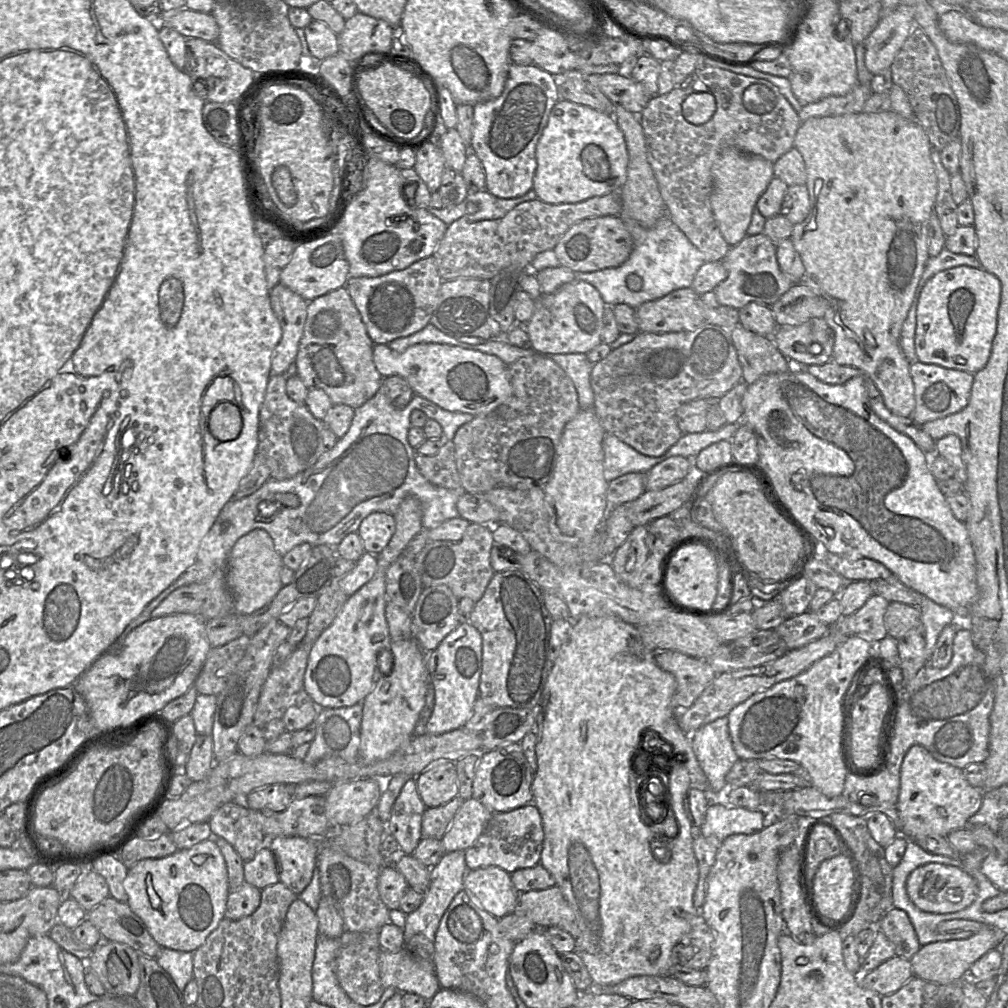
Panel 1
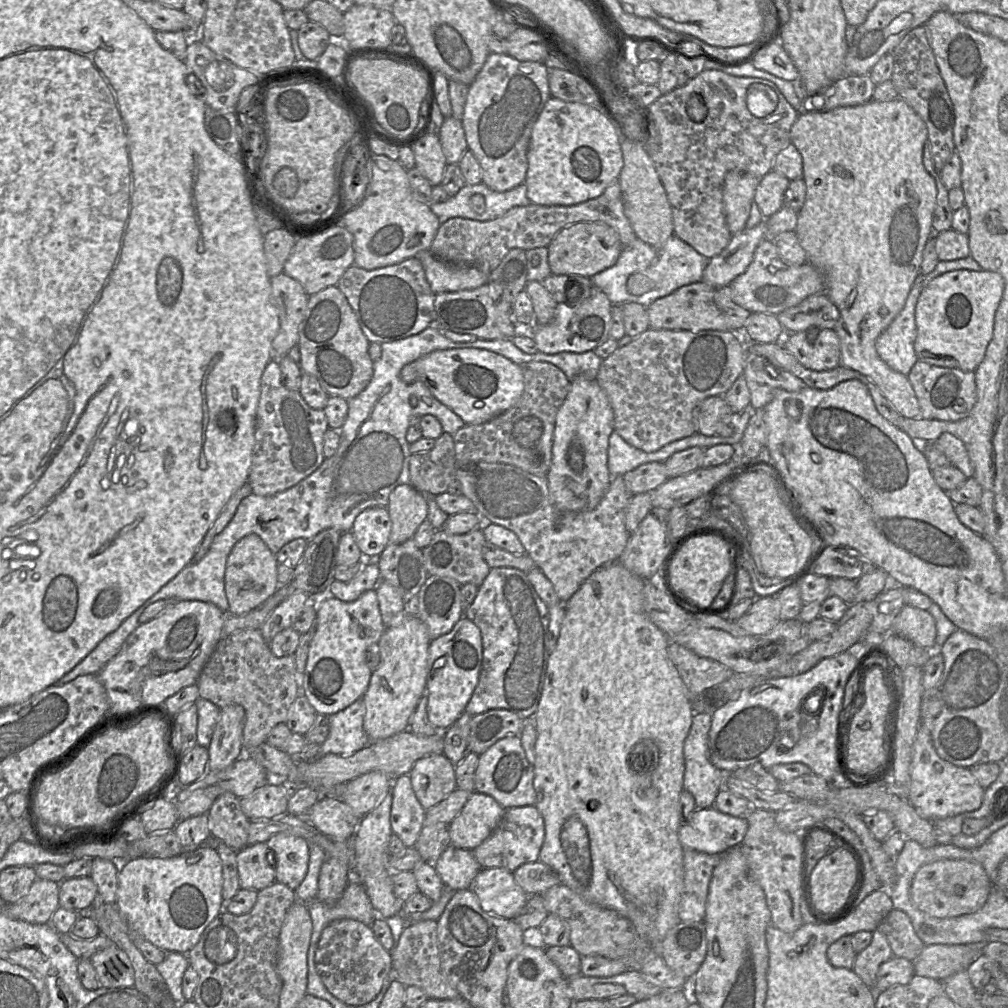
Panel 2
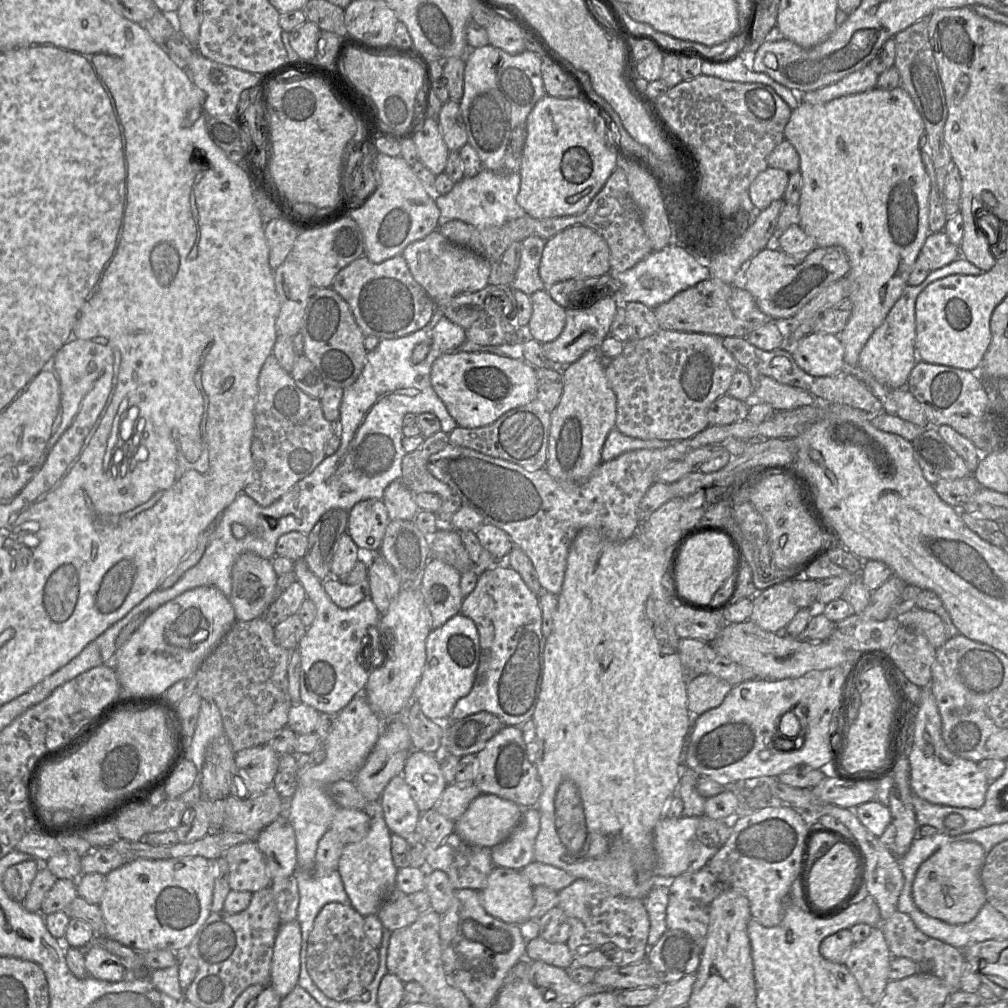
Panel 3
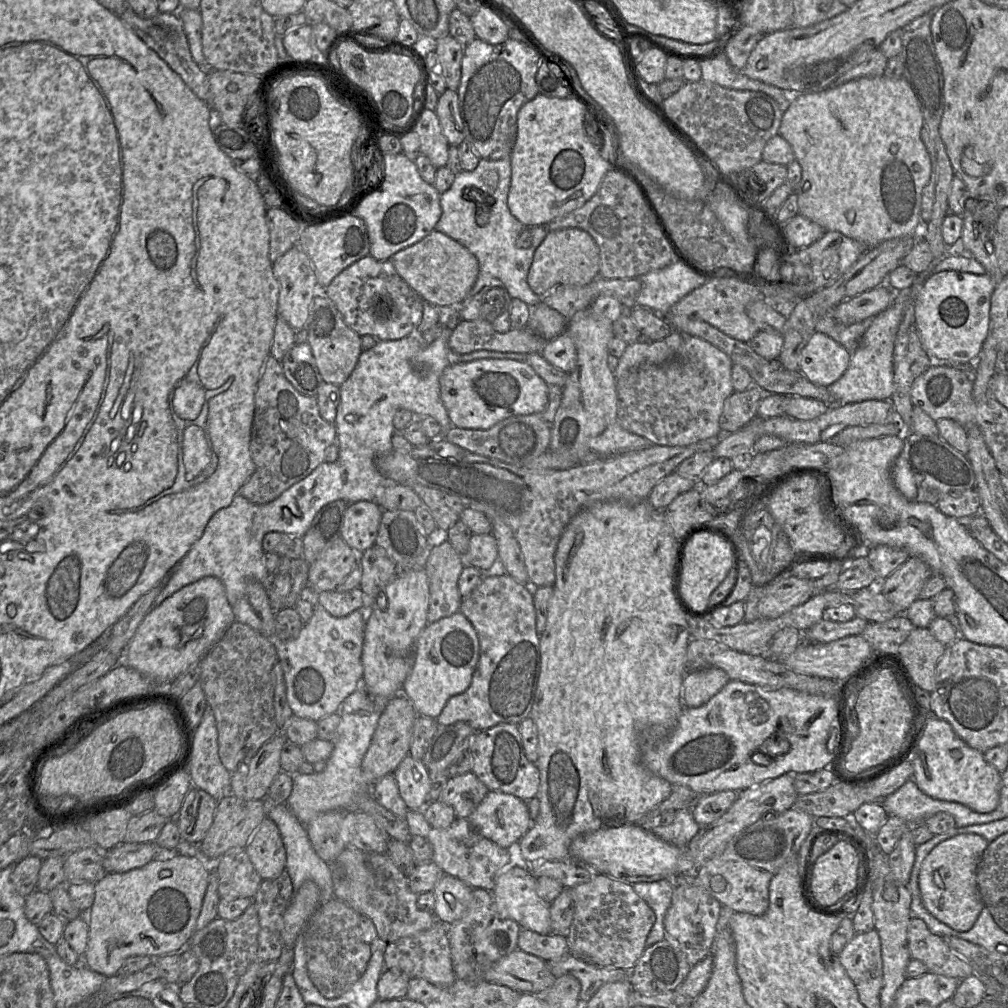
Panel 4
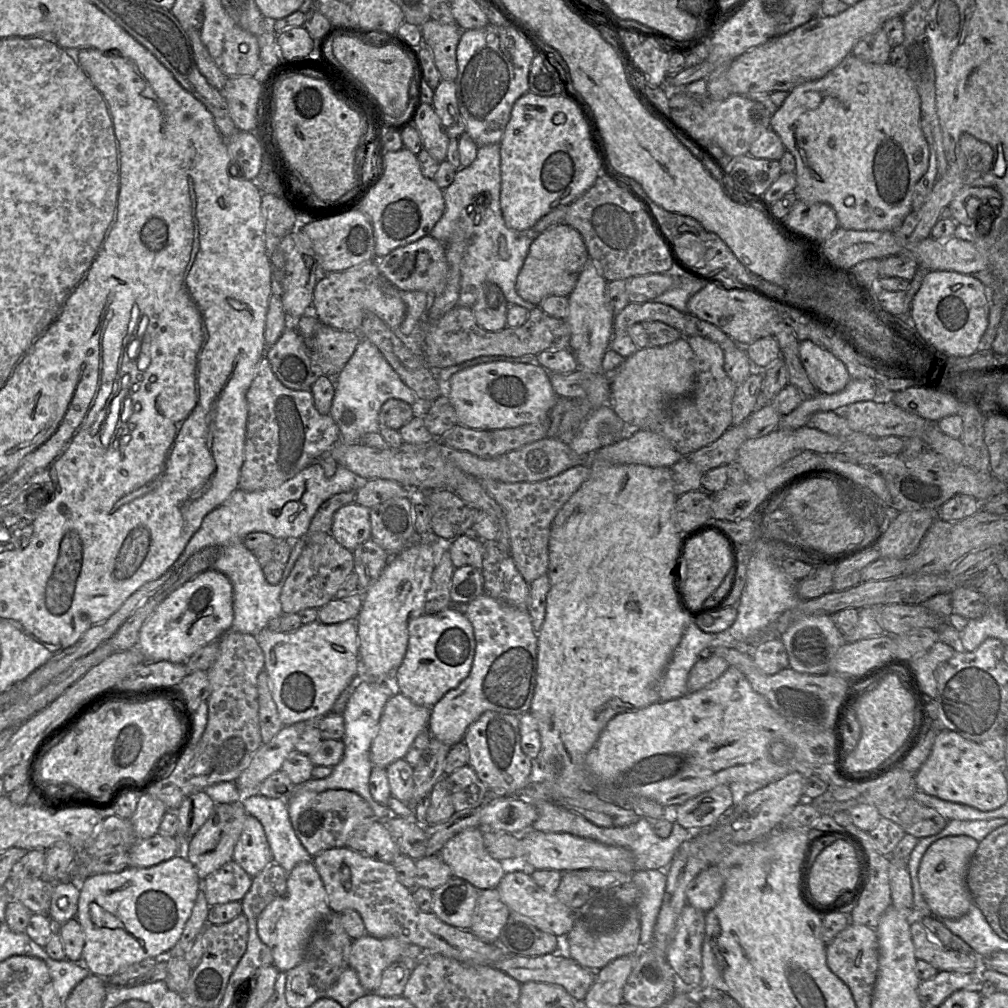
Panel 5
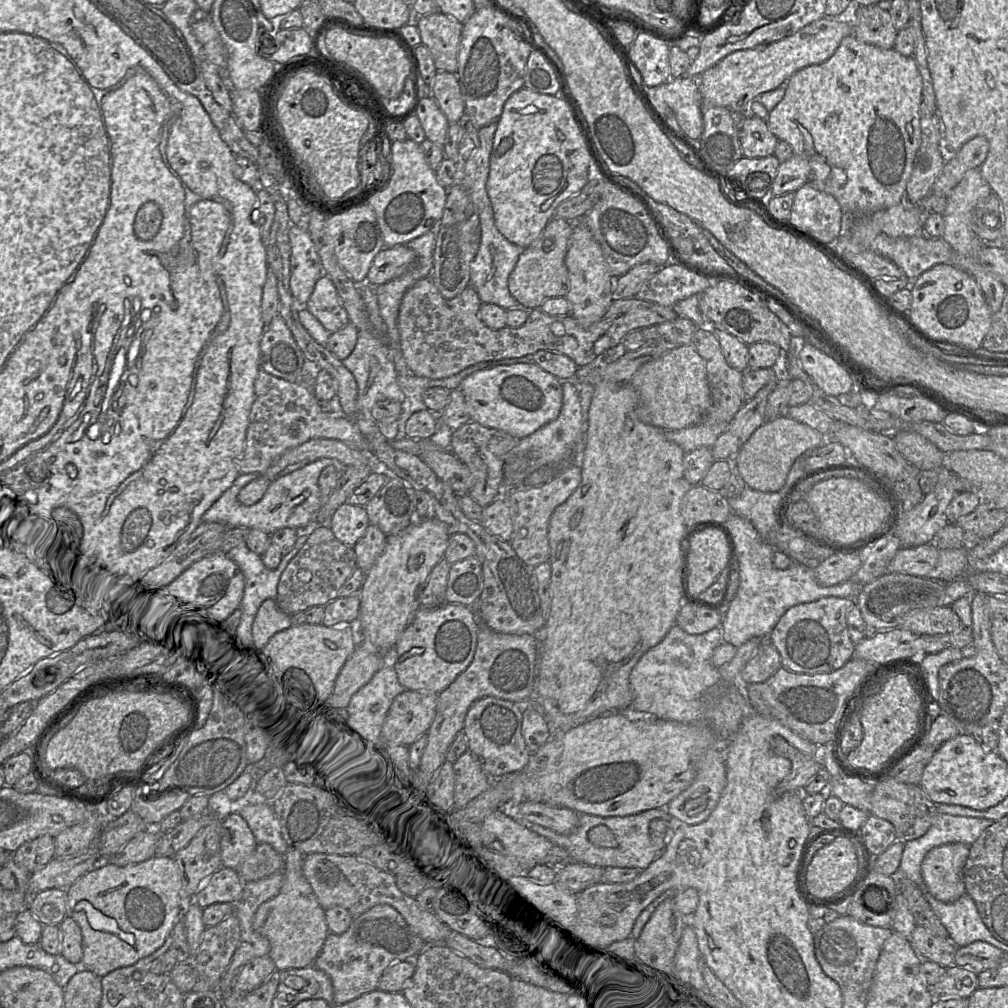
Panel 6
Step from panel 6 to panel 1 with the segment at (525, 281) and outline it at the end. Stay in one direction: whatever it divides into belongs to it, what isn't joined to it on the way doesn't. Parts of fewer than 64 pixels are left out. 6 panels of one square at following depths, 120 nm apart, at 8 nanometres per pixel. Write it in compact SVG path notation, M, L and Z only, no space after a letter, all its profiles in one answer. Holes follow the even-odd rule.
M619 215L599 216L574 223L553 248L559 265L572 271L593 272L617 267L629 256L632 238Z

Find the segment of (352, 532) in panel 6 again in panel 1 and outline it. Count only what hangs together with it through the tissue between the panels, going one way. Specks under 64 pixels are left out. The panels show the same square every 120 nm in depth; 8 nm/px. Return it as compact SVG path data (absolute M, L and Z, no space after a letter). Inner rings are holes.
M374 512L363 519L357 533L365 552L378 555L390 542L395 529L396 523L392 514Z

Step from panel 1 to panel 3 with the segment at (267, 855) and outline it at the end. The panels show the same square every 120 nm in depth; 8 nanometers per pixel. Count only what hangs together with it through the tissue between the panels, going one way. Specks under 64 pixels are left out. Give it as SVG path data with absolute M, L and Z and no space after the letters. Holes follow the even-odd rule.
M255 841L230 847L224 854L229 866L229 886L233 891L254 893L269 887L272 879L265 858Z

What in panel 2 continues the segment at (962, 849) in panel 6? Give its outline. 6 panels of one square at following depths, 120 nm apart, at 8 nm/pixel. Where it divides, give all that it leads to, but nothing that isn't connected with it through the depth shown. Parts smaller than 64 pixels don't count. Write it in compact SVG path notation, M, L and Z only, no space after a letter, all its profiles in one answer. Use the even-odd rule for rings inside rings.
M941 859L923 865L914 875L911 898L921 911L937 918L971 914L986 903L993 885L981 864L963 859Z

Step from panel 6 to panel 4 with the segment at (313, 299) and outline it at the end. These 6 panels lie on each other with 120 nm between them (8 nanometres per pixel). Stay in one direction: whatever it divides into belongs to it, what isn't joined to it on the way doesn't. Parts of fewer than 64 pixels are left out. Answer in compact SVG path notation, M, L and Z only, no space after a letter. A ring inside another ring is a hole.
M367 255L320 290L334 302L346 325L361 337L371 335L377 340L399 340L414 334L422 320L424 300L399 275L390 259L380 261Z

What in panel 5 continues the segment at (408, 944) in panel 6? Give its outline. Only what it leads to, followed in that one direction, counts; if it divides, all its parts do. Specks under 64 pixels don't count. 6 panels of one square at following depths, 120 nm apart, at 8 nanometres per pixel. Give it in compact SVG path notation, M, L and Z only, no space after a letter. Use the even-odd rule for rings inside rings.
M366 934L352 941L348 967L355 970L367 993L374 992L384 970L399 960L407 944L397 938L375 938Z

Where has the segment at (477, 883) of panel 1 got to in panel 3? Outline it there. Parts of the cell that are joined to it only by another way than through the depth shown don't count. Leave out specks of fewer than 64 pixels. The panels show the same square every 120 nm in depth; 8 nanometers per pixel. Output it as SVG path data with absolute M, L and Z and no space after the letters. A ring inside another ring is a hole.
M496 867L488 876L486 887L480 891L481 904L488 914L503 922L527 926L532 922L530 913L535 903L533 889L520 870Z

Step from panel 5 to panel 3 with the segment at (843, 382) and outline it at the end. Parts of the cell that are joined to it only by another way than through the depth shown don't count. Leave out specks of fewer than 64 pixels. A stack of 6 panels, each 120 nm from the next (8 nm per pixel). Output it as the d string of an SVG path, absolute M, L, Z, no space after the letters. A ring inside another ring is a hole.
M812 332L791 347L791 354L796 364L814 377L831 376L845 368L839 335Z

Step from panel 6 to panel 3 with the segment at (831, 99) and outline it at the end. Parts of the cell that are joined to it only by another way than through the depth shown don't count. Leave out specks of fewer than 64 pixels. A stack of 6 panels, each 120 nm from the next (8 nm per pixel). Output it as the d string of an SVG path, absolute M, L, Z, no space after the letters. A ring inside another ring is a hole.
M900 86L892 90L876 87L866 92L838 97L824 104L802 102L796 109L792 110L790 119L785 126L784 137L795 147L800 157L799 171L802 176L802 189L798 203L799 226L815 241L817 247L841 247L845 251L850 264L850 270L846 279L849 286L848 300L851 301L853 309L849 321L839 334L844 347L845 368L856 368L858 366L859 354L862 348L873 332L884 322L889 311L908 285L909 275L930 233L928 218L931 181L923 164L919 145L920 138L924 133L924 122L914 102L909 94Z

